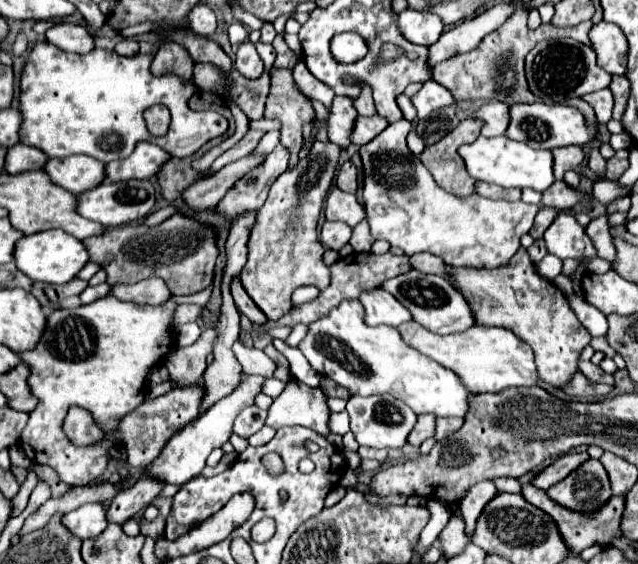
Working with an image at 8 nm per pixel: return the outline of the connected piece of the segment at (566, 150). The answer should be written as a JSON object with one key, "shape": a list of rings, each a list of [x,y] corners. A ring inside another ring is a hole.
{"shape":[[[559,147],[553,151],[553,159],[555,159],[553,163],[555,177],[563,179],[565,171],[581,167],[581,163],[585,161],[585,153],[581,147]]]}

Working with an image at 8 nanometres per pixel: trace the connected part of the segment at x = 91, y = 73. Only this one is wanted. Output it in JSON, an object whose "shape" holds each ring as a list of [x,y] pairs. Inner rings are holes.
{"shape":[[[47,41],[37,43],[21,75],[21,141],[41,149],[49,157],[83,153],[109,163],[129,157],[139,141],[155,143],[169,155],[185,159],[207,141],[225,135],[229,123],[223,115],[195,113],[187,107],[189,97],[197,91],[193,79],[185,81],[175,73],[153,75],[153,55],[155,53],[121,57],[107,49],[93,49],[91,53],[77,55],[59,51]],[[155,103],[171,111],[171,129],[165,137],[153,137],[143,121],[143,111]]]}

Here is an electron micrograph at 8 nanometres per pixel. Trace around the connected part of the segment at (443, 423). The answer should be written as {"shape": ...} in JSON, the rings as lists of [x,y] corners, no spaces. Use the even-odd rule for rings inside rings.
{"shape":[[[439,417],[439,419],[437,419],[435,439],[439,441],[439,439],[443,439],[443,437],[455,433],[455,431],[459,431],[459,429],[463,427],[463,423],[465,423],[465,421],[459,419],[459,417]]]}

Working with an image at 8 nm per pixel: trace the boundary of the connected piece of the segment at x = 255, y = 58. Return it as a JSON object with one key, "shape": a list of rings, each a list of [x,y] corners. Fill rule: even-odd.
{"shape":[[[245,41],[239,49],[237,49],[237,55],[235,55],[235,69],[247,77],[247,79],[257,79],[261,73],[263,73],[263,61],[261,57],[255,53],[255,47],[253,43]]]}

